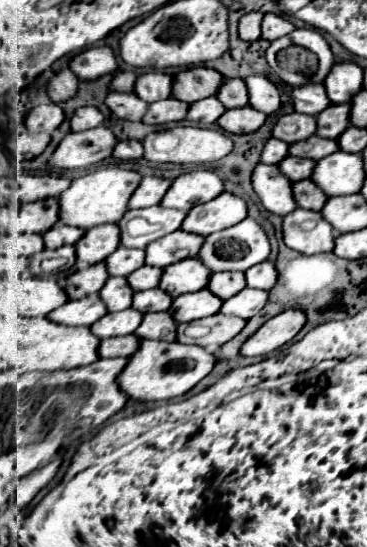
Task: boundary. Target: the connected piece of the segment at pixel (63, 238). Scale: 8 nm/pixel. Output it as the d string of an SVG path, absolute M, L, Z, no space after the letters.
M57 223L51 231L43 233L43 243L47 249L57 249L61 245L73 245L77 239L81 239L85 231L79 231L79 227L67 227L63 223Z

